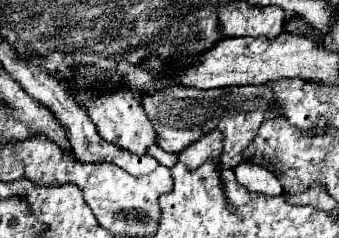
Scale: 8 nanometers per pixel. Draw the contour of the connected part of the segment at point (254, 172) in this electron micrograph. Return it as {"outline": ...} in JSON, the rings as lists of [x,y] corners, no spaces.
{"outline":[[[250,161],[240,163],[238,167],[232,169],[238,183],[246,185],[250,191],[260,191],[266,195],[282,195],[282,185],[278,183],[278,179],[274,175],[270,175],[270,171],[266,171],[264,167],[258,167]]]}

